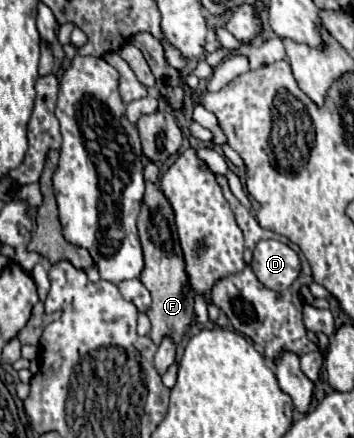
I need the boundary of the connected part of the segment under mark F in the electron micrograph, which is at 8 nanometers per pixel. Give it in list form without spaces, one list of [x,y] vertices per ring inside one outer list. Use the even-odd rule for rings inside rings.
[[[148,161],[144,167],[144,179],[146,179],[146,193],[142,199],[142,209],[138,215],[138,233],[144,249],[144,271],[140,275],[140,281],[146,285],[146,289],[152,295],[152,305],[148,309],[148,317],[152,323],[150,339],[160,345],[160,339],[164,335],[172,335],[172,339],[178,343],[188,325],[194,317],[194,295],[188,287],[188,277],[184,271],[184,257],[180,251],[178,237],[174,233],[174,211],[166,199],[166,195],[160,189],[160,169],[156,163]]]

